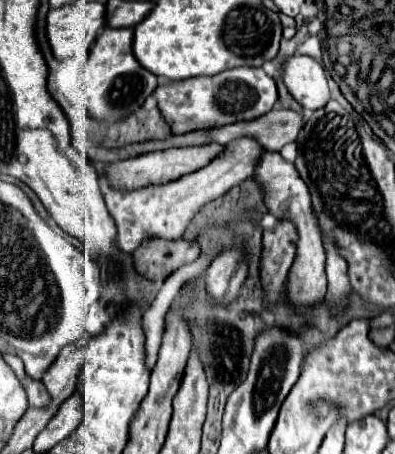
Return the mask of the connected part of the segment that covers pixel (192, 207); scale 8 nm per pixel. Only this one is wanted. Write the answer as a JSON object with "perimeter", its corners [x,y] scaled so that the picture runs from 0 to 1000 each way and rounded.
{"perimeter":[[[605,302],[595,311],[580,311],[570,328],[544,346],[529,363],[514,372],[478,381],[468,390],[453,390],[443,399],[428,399],[418,407],[377,407],[347,421],[306,425],[281,416],[276,407],[256,407],[271,460],[296,496],[296,535],[311,557],[337,557],[357,531],[382,522],[413,522],[413,526],[453,526],[478,491],[478,482],[529,443],[549,438],[554,430],[575,425],[590,407],[605,407],[610,399],[641,390],[646,363],[661,350],[666,324],[656,311],[635,302]]]}

